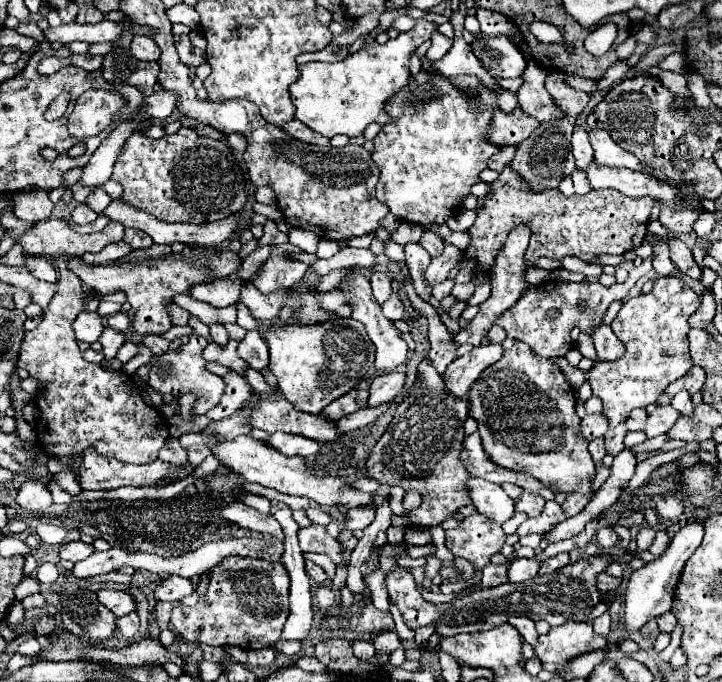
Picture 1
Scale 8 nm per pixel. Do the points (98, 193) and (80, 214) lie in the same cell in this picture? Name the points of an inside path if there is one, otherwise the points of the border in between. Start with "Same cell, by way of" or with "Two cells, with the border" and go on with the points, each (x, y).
Two cells, with the border (85, 204), (87, 204), (87, 206), (90, 206), (98, 215)

